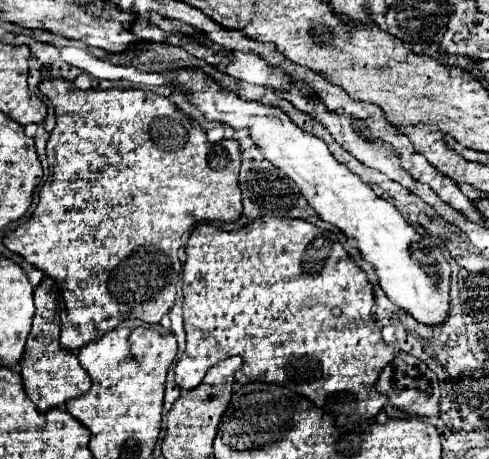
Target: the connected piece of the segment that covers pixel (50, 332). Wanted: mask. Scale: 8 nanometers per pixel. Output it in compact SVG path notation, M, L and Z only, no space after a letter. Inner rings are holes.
M45 277L39 287L35 289L35 319L33 329L27 337L23 357L19 359L21 365L21 379L29 399L37 405L39 411L49 411L53 407L63 407L69 399L79 397L89 391L91 377L79 365L79 359L73 351L65 351L59 345L59 327L61 319L57 315L57 299L55 299L55 281Z

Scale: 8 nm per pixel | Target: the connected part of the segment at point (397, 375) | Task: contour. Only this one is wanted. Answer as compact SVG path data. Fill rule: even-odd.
M397 353L395 359L389 365L385 365L385 369L381 371L375 387L379 393L389 397L391 405L395 405L397 409L401 409L409 415L429 419L429 417L437 417L437 413L439 413L439 397L433 397L433 389L439 389L437 375L423 361L419 361L413 355Z

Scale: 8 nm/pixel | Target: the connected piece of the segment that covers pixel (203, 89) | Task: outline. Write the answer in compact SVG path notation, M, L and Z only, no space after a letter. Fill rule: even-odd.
M197 69L171 71L165 75L179 83L185 97L193 101L209 121L227 123L233 129L249 127L251 137L263 155L297 183L301 195L309 201L315 213L325 223L335 225L345 237L357 239L357 249L361 251L363 259L373 265L381 289L399 309L407 311L423 325L445 323L451 305L451 267L441 249L411 227L395 205L377 197L367 183L347 169L347 165L339 163L329 153L325 141L301 131L281 109L257 101L243 101L235 93L221 89L213 79Z

